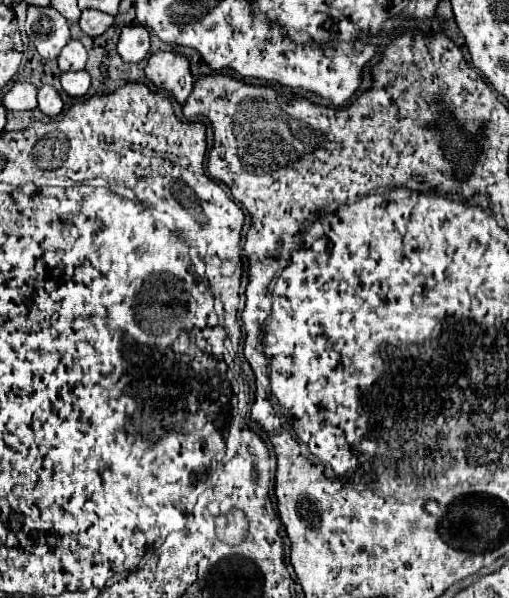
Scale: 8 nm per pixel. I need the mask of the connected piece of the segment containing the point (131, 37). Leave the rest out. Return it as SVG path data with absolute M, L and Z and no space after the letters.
M125 26L117 42L117 52L123 58L123 62L143 62L149 54L149 32L141 26Z

